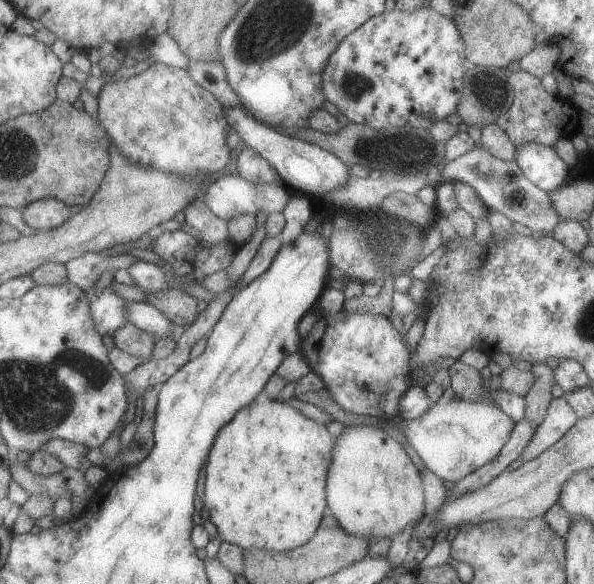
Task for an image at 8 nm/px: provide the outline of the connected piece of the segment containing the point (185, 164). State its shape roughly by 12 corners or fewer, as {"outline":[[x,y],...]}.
{"outline":[[155,62],[107,82],[99,117],[138,166],[223,173],[224,105]]}

